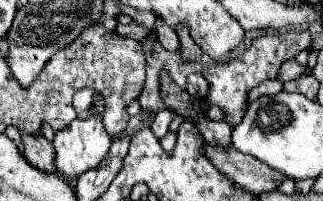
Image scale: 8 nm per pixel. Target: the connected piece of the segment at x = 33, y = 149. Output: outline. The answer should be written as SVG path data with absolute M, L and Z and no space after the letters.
M23 136L23 144L25 158L31 166L43 172L55 172L55 156L51 142L47 142L43 136Z

